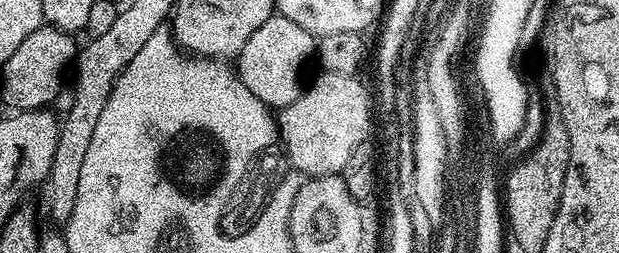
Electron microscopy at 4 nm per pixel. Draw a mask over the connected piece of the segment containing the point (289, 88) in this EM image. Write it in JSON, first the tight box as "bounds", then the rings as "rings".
{"bounds":[235,16,315,108],"rings":[[[280,16],[267,19],[255,32],[251,32],[251,40],[243,44],[240,54],[235,59],[235,73],[259,100],[263,100],[270,108],[284,108],[301,95],[301,69],[305,61],[312,59],[315,54],[315,39],[299,24]]]}

